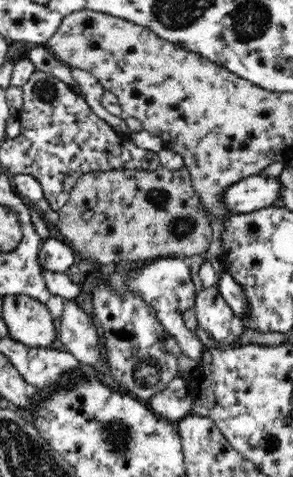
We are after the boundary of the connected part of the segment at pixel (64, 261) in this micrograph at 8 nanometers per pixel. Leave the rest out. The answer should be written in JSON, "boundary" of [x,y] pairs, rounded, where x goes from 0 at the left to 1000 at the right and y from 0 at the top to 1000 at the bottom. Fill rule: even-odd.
{"boundary":[[[164,497],[133,524],[133,551],[143,562],[215,574],[256,549],[259,526],[235,514],[181,497]]]}

